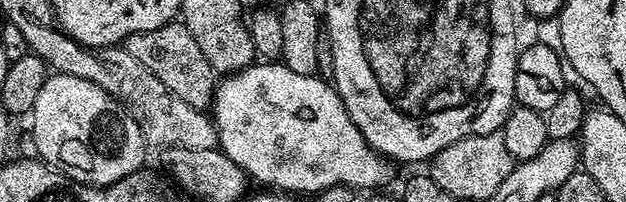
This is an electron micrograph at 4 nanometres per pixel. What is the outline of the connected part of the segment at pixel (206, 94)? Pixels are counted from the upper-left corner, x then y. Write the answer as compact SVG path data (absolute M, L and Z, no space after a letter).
M174 21L159 29L130 35L124 40L124 47L124 54L128 58L151 69L151 73L155 73L155 77L159 77L159 81L163 81L163 85L167 85L167 89L175 93L175 97L183 97L187 105L205 109L212 104L219 82L218 76L207 61L207 57L203 57L203 49L199 49L199 41L195 41L191 29L187 29L184 21Z

